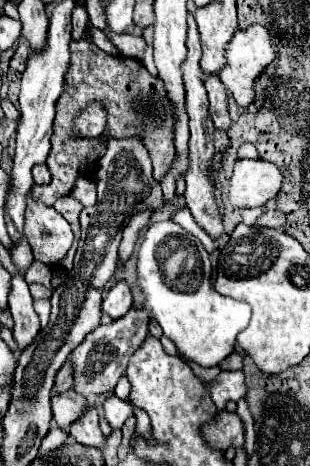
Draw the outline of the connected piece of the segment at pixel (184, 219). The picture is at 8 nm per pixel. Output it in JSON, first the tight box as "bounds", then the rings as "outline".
{"bounds":[172,208,216,254],"outline":[[[182,208],[182,210],[178,210],[176,214],[174,214],[174,218],[172,218],[176,224],[180,224],[180,226],[184,226],[192,236],[196,236],[202,244],[204,244],[204,248],[212,254],[212,250],[216,248],[214,246],[214,240],[194,222],[194,218],[192,218],[192,214],[190,214],[190,210],[188,208]]]}

